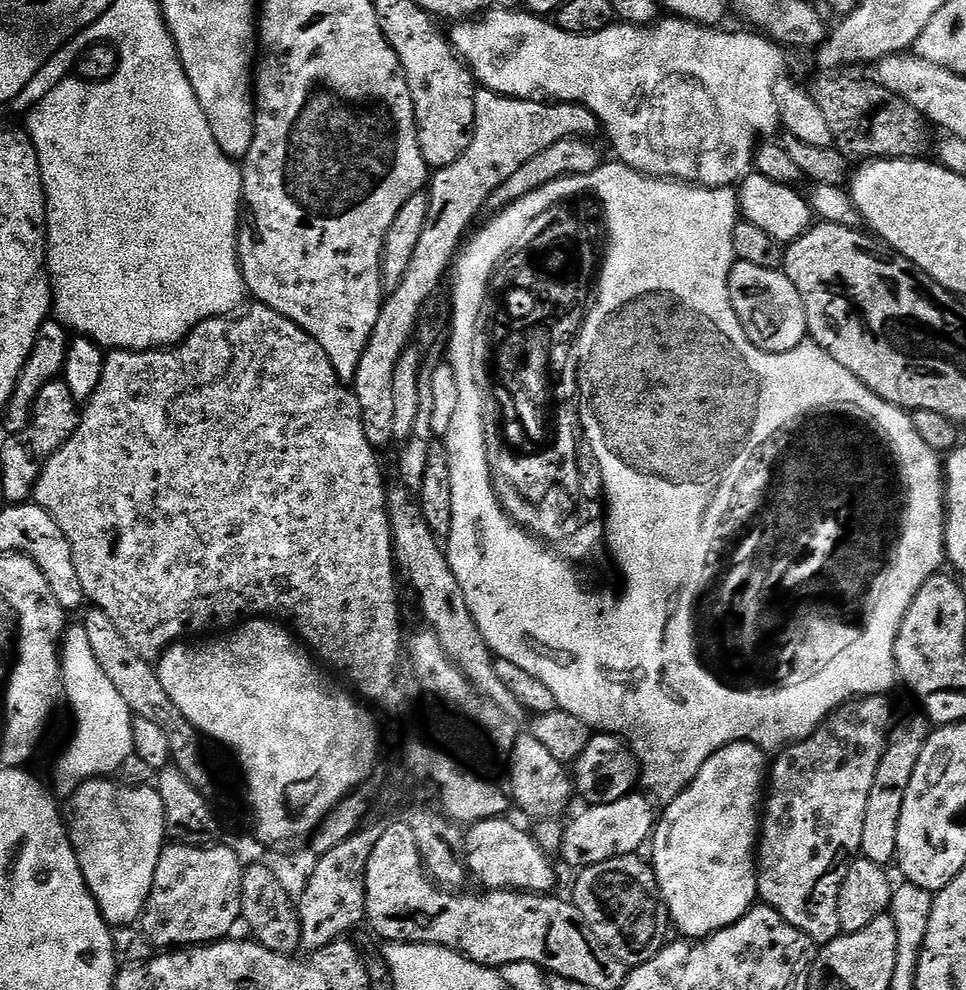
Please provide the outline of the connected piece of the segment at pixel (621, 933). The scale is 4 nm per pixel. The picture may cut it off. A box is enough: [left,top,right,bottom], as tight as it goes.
[570,854,670,966]

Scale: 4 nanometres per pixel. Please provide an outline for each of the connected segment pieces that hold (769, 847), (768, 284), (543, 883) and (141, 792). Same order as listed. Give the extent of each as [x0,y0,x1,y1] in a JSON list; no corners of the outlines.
[[756,695,894,945],[730,264,808,352],[462,818,556,894],[70,778,166,925]]

